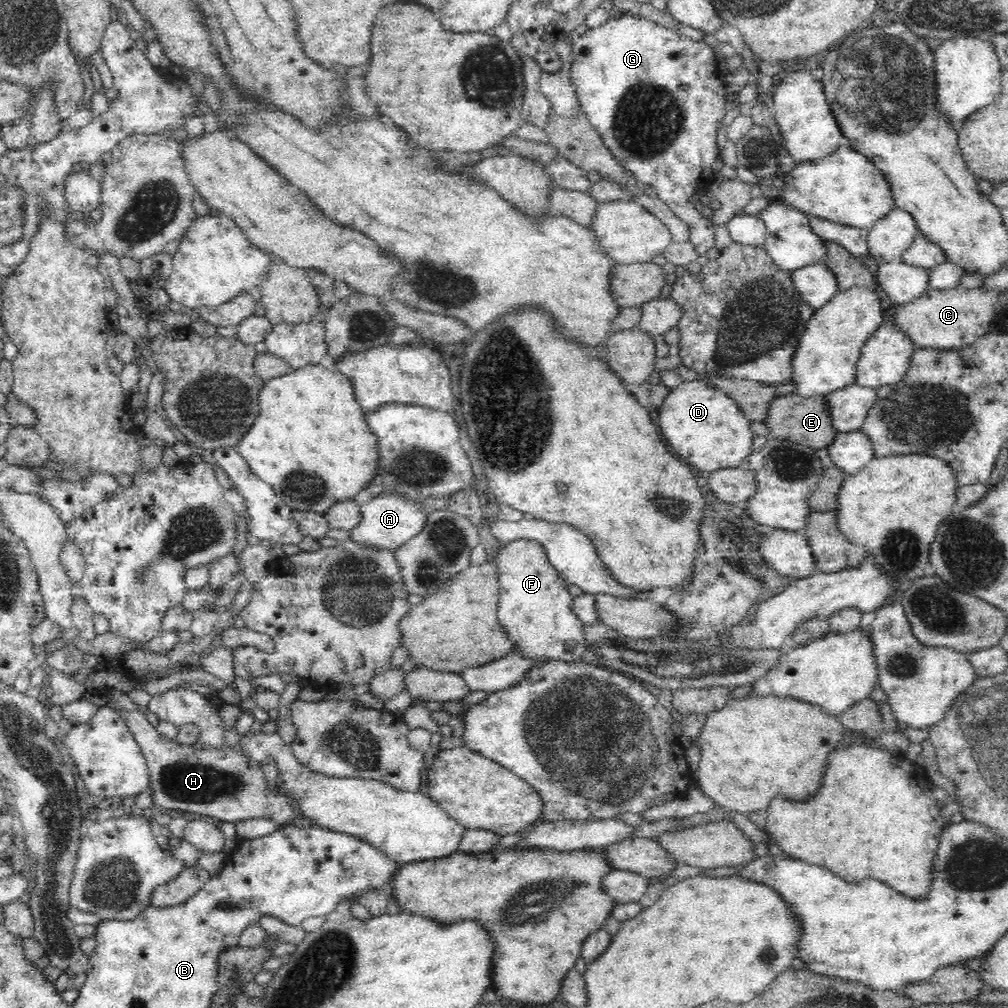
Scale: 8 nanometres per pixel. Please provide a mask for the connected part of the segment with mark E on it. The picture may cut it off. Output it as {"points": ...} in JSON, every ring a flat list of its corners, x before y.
{"points":[[796,392,782,395,772,404,771,417,768,418,766,425,770,427,771,435,776,438,792,439,817,449,832,446,841,434,835,426,832,403,828,395,803,395]]}

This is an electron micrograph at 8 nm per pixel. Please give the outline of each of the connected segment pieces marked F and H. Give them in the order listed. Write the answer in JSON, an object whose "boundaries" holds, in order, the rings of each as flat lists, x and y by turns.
{"boundaries":[[[515,538,496,556,500,577,499,619,516,639,518,651,541,659,578,660,589,648,587,624,576,614,568,581,552,565,547,546,535,538]],[[122,711,122,714,127,715,128,725,130,725,130,729,134,731,136,735,136,741,142,745,142,750,144,751,144,755,148,759,148,765,150,766,150,771,152,771,152,779,153,779,153,786,154,789,154,804,156,806,163,807,165,809,172,809,172,810,180,810,180,811,187,811,190,813,198,813,202,815,210,816,210,819,221,822,233,822,238,823,240,821,247,821,250,819,264,819,267,818,272,822,275,822,277,825,282,826,283,824,290,824,290,822,296,822,296,820,304,820,307,817,306,811,303,810,303,806,301,806,300,799,297,799,296,795,293,795,293,791,289,790,288,787,285,787,285,780,283,778,276,778,276,780,272,780,270,782,270,778,268,778,268,774,266,774,266,770,262,768,262,761,256,761,256,759,252,759,252,755,248,753,246,749,244,749,244,736,251,731,251,725,254,722,254,716,251,712,244,712,242,714,242,718,240,718,240,722,238,722,237,726,237,738,239,741,233,743,232,745,206,745,204,743,195,743,195,744,184,744,184,742,178,742,176,739,170,739,166,736,162,735,162,732,158,730,156,727,156,719,152,717,152,715,148,715,139,711,134,712,126,712]]]}

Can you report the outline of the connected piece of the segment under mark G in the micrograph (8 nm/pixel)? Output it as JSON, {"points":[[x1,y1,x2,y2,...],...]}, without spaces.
{"points":[[625,12,621,17,609,18,605,24,601,26,590,28,584,32,584,34,575,37,574,44,574,58,570,66,571,82,576,89,576,95,579,99,580,106,584,109,584,112,590,117,591,125,598,134,602,137,604,144,612,154,616,157,616,160,635,176,640,182,645,185,653,186,656,189,658,196,666,204,670,205,670,208,674,210,674,213,680,217,689,226,689,240,692,241,696,250,705,255,716,248,716,230,718,230,718,221,712,219,712,214,705,211,696,198,698,194,698,184,706,184,708,178,704,176,704,172,708,170,708,166,712,168,716,158,718,158,718,132,722,128,722,120,726,116,726,112,730,109,725,99,725,84,721,80,718,80,717,72,715,69,715,56,713,48,708,45,706,41,694,41,690,37,680,34,678,32,672,32,656,22,652,22,646,18,632,15,630,12]]}

